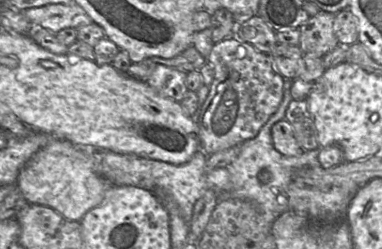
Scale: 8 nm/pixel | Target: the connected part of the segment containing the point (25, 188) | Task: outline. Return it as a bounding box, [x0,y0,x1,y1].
[16,139,115,221]

